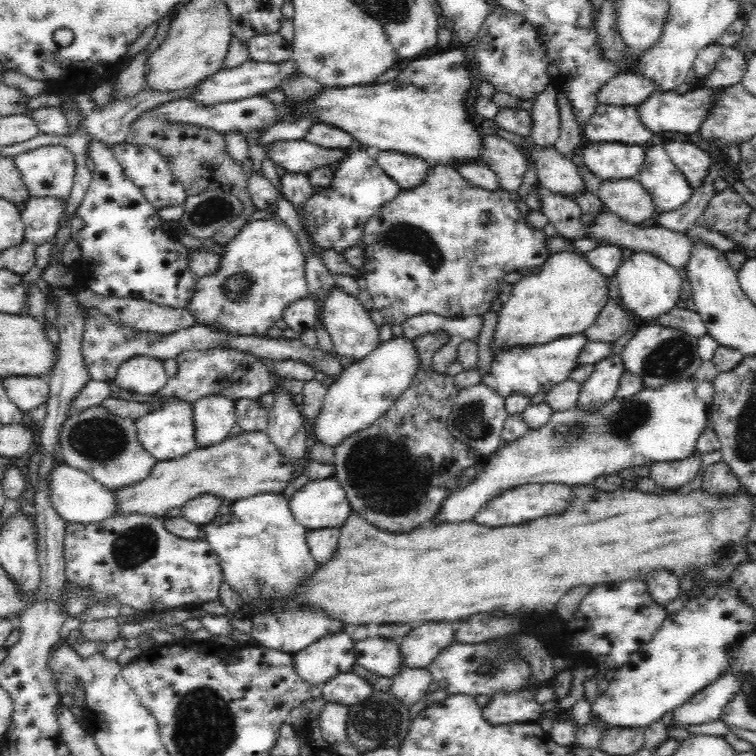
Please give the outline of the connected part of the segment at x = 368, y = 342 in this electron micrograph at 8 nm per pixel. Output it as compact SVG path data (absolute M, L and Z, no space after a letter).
M335 285L328 290L328 296L322 300L323 324L332 338L335 351L340 356L348 356L354 361L364 358L380 344L380 340L377 338L378 326L370 319L370 312L362 307L360 299Z

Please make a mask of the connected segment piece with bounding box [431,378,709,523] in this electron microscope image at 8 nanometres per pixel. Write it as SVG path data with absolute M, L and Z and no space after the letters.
M688 378L670 382L658 388L644 388L623 401L615 396L598 411L584 411L579 407L573 407L571 410L554 412L544 426L501 447L474 479L460 481L458 488L443 501L439 512L434 514L431 521L435 523L470 522L482 506L487 505L489 501L505 491L520 485L556 483L570 487L593 486L598 476L614 475L614 472L630 466L683 461L696 451L698 436L708 426L707 419L709 419L707 405L696 395L695 382Z

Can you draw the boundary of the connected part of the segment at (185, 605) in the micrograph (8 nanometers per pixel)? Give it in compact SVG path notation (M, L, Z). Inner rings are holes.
M116 514L114 517L107 518L106 521L90 522L90 524L82 523L67 523L64 528L64 572L66 580L69 582L80 583L82 586L92 587L92 590L101 591L108 598L112 599L114 604L124 604L130 606L136 611L151 613L164 613L173 609L194 610L202 606L206 602L217 600L219 598L220 586L224 582L223 572L218 561L217 555L213 552L209 543L204 540L187 540L185 538L177 537L175 534L170 534L166 527L164 527L163 518L152 517L151 515L120 515Z

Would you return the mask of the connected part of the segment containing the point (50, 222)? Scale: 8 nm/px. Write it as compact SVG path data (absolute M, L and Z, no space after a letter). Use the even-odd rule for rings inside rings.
M54 197L35 198L25 201L25 205L26 209L21 214L24 223L23 241L32 243L37 247L50 242L58 230L58 222L60 222L61 215L65 210L62 199L55 199Z

